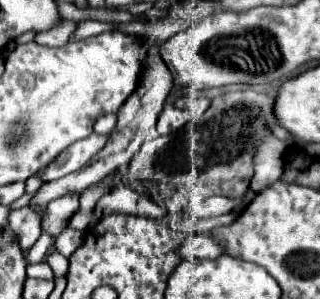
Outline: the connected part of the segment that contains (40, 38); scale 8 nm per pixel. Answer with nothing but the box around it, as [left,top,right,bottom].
[33,20,77,46]

